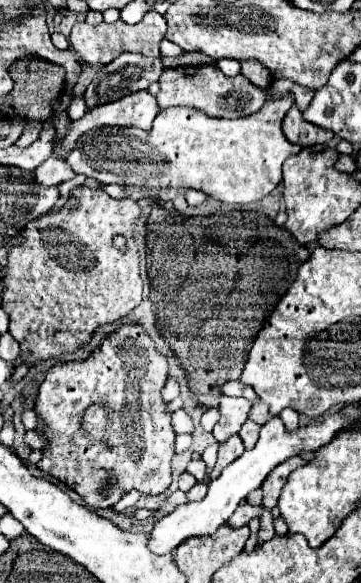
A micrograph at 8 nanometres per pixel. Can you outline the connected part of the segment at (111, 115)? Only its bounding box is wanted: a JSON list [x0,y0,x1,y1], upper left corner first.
[53,91,159,159]

